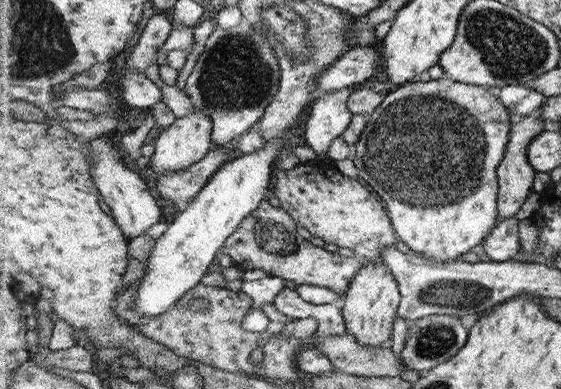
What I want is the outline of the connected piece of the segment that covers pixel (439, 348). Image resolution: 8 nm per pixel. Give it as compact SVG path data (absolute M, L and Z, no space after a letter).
M427 315L416 319L412 329L407 334L406 346L401 352L402 360L408 368L426 373L450 360L452 356L464 348L470 339L470 331L467 331L458 317L448 315Z

